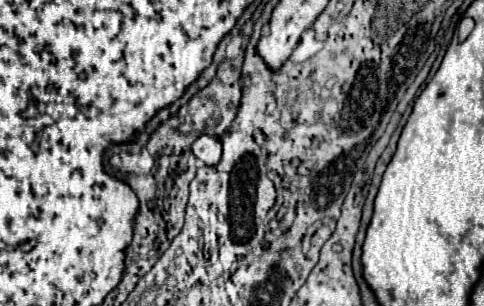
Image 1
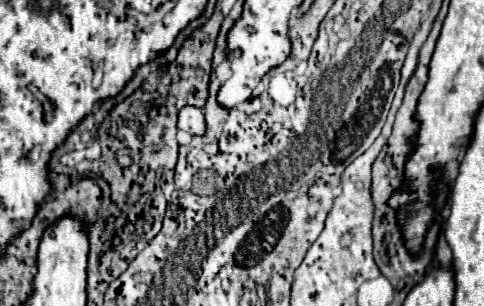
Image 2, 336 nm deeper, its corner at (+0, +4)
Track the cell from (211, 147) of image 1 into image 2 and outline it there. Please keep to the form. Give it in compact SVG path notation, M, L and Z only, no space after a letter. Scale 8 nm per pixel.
M184 106L178 114L178 128L186 130L194 136L204 136L206 134L206 122L204 122L204 112L194 106Z

